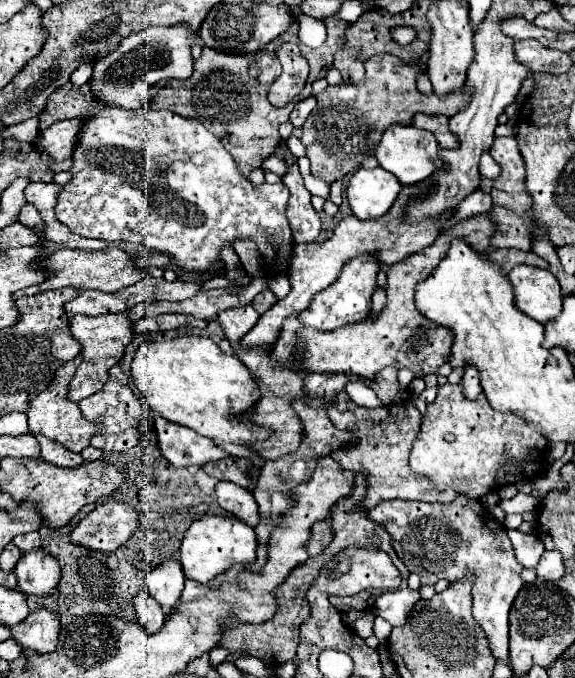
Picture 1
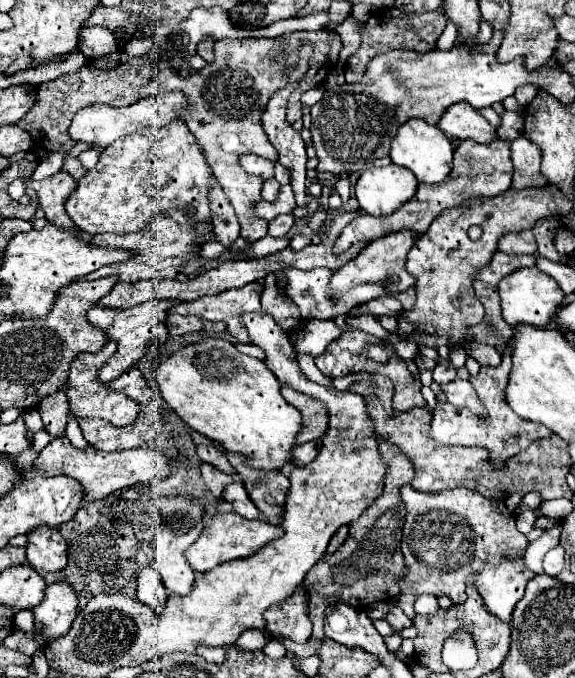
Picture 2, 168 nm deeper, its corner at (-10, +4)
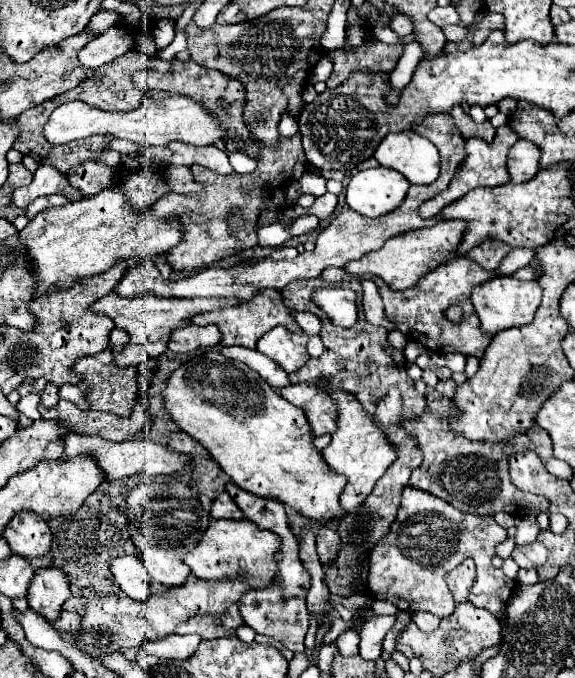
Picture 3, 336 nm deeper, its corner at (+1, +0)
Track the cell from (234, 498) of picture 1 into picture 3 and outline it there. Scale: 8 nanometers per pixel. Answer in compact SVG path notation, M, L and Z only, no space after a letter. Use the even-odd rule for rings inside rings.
M222 492L214 502L212 502L212 510L210 510L212 518L220 520L220 518L228 518L228 520L238 520L244 518L244 514L240 512L240 508L236 508L236 502L230 498L228 492Z

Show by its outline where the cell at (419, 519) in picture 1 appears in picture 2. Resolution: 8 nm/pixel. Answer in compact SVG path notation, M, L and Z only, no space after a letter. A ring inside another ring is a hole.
M403 486L401 496L407 506L407 524L403 528L405 538L401 544L407 574L399 580L403 584L403 594L447 596L453 604L461 604L465 578L477 572L477 590L489 612L503 622L511 622L511 612L523 598L525 586L535 574L527 570L523 560L509 564L501 556L507 548L527 548L527 538L517 532L515 518L505 504L501 500L491 502L467 488L431 494L419 492L413 486Z

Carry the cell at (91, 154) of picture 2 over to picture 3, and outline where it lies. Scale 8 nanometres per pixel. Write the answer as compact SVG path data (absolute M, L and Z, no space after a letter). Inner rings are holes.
M108 150L98 154L97 162L110 167L118 168L120 166L120 158L121 154L119 152Z

